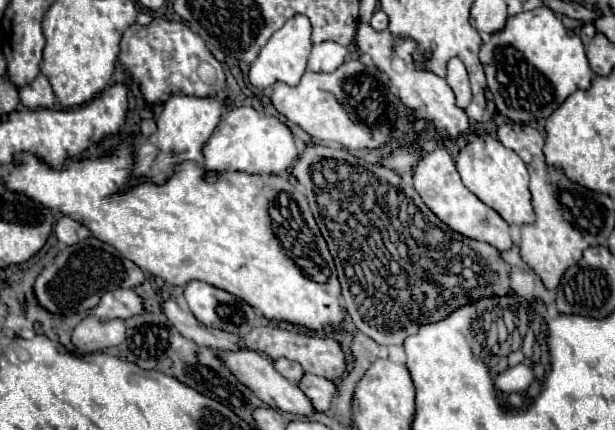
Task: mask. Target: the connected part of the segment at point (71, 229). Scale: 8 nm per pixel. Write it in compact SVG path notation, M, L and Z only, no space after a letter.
M61 216L55 226L55 236L59 242L73 246L73 244L85 240L89 236L89 230L85 230L85 226L81 226L77 220L73 220L69 216Z

